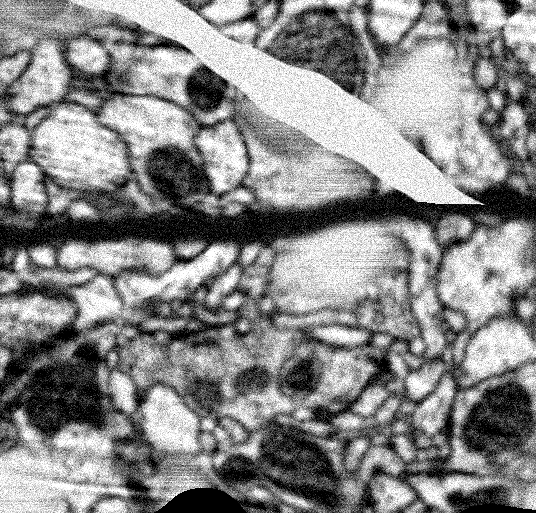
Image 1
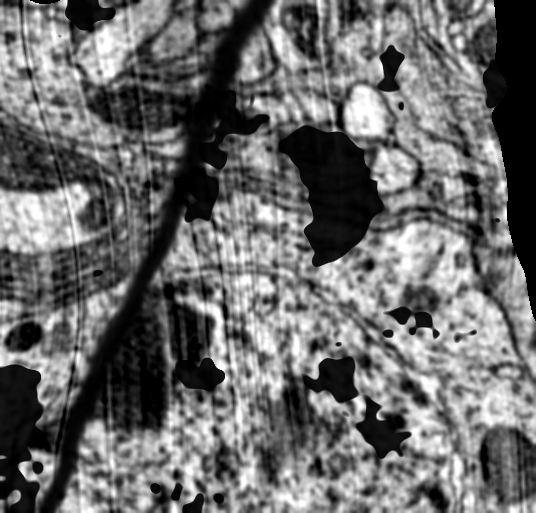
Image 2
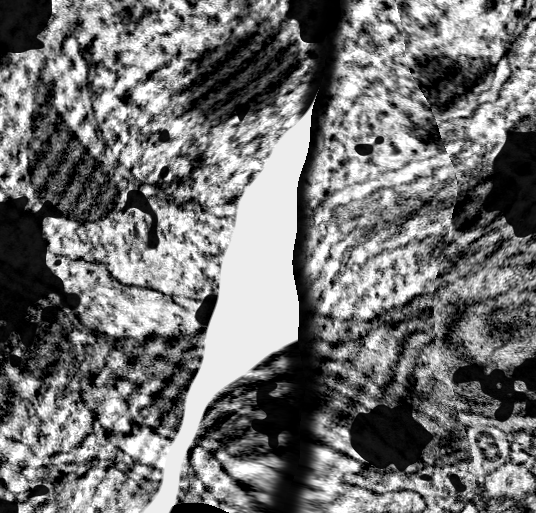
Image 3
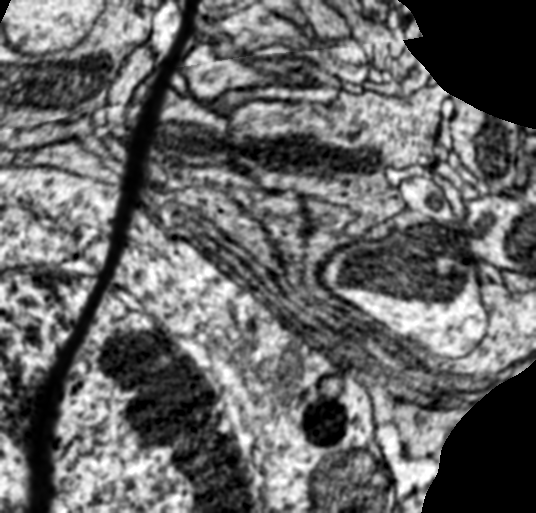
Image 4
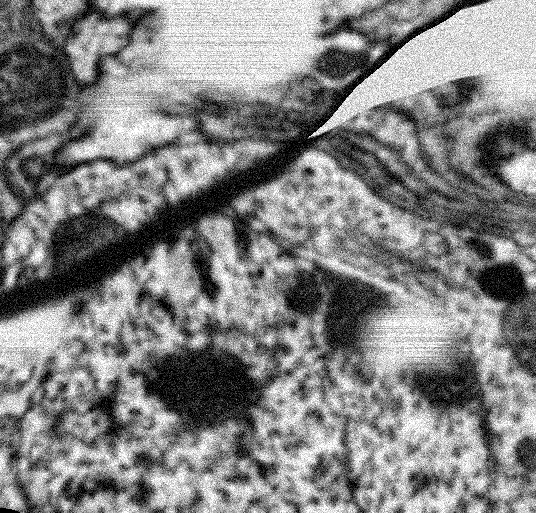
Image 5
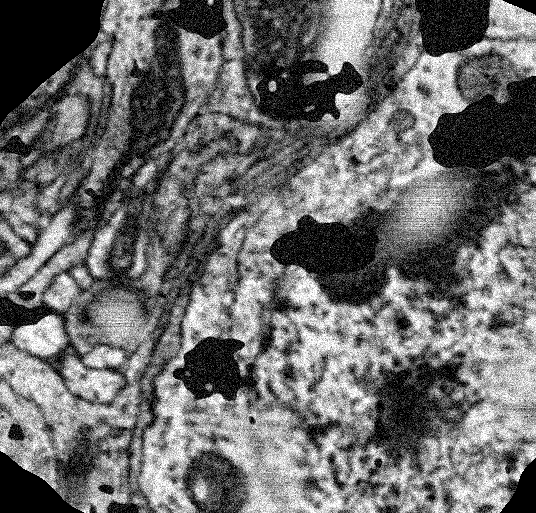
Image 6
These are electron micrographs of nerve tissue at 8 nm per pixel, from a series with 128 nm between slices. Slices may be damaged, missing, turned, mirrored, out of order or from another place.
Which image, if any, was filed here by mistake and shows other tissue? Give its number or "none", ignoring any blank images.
1

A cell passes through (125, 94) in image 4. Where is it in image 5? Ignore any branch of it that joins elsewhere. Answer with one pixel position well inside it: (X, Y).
(96, 39)

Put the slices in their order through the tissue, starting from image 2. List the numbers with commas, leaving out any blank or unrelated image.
2, 6, 4, 5, 3

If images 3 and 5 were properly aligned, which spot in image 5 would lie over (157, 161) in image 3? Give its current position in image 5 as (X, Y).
(164, 279)

